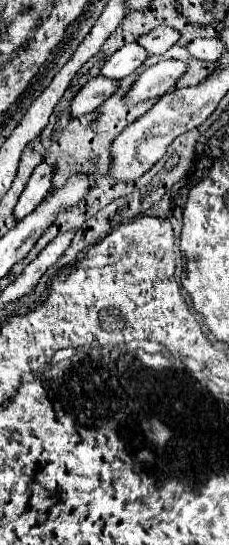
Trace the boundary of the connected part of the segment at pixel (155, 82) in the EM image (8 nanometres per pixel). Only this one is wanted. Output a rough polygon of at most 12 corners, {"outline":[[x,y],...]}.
{"outline":[[161,60],[143,70],[125,94],[137,104],[161,98],[175,86],[187,66]]}

